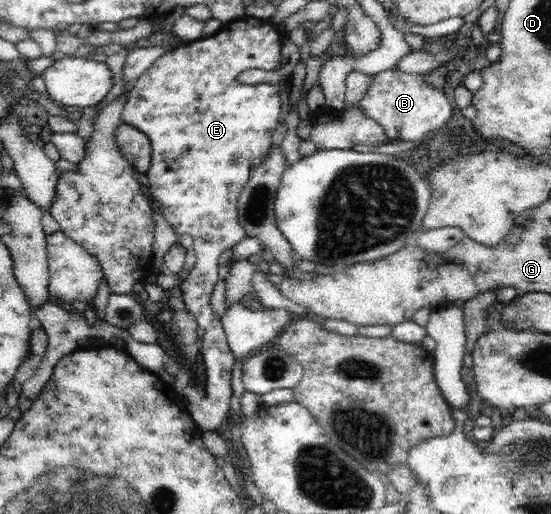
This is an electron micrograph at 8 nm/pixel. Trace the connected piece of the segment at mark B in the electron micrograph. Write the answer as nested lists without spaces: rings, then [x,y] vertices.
[[[397,65],[372,74],[372,80],[357,106],[364,117],[382,126],[388,142],[424,142],[432,132],[442,129],[452,114],[452,106],[444,91],[428,82],[426,74],[408,74]]]

